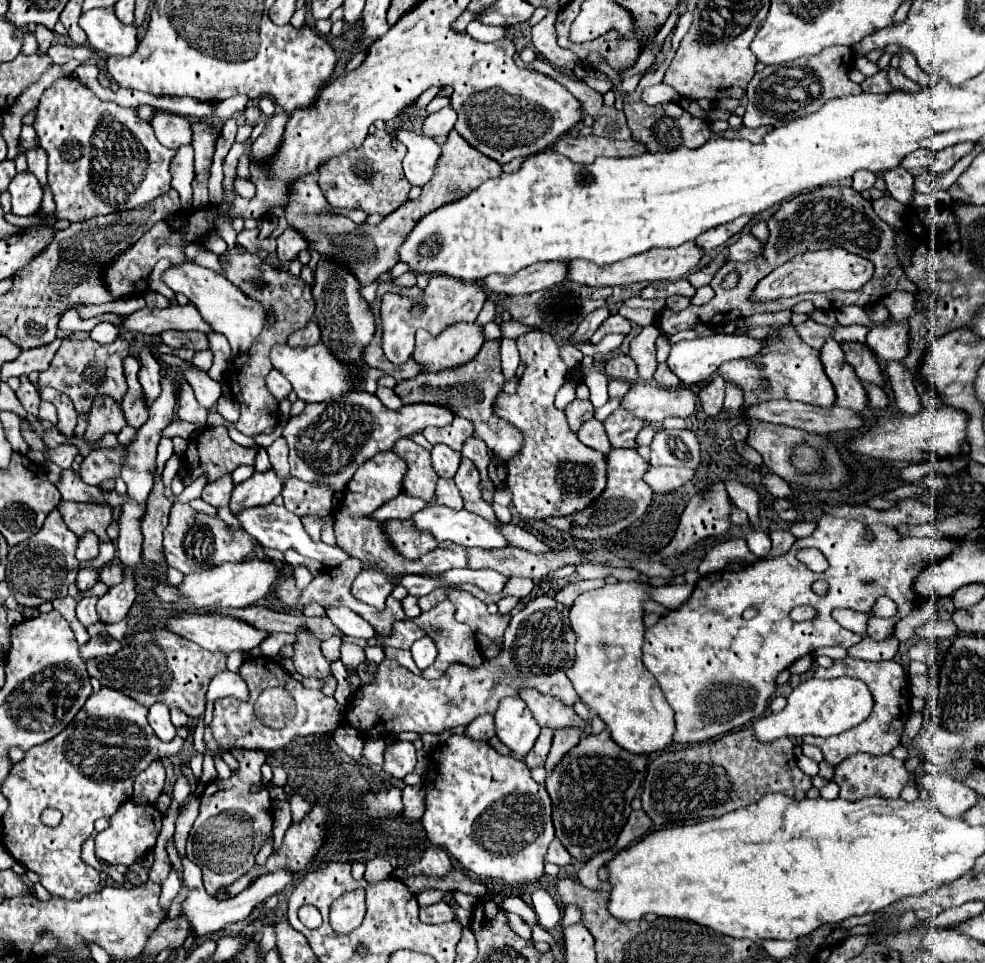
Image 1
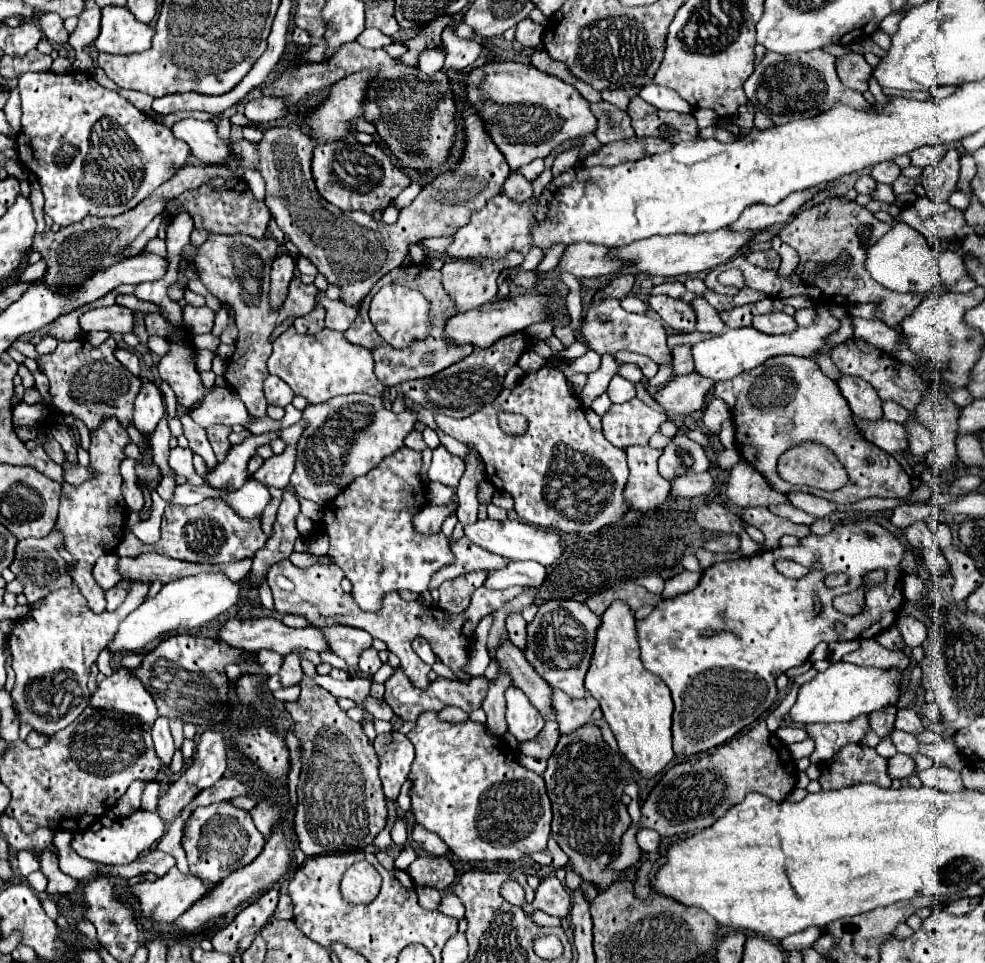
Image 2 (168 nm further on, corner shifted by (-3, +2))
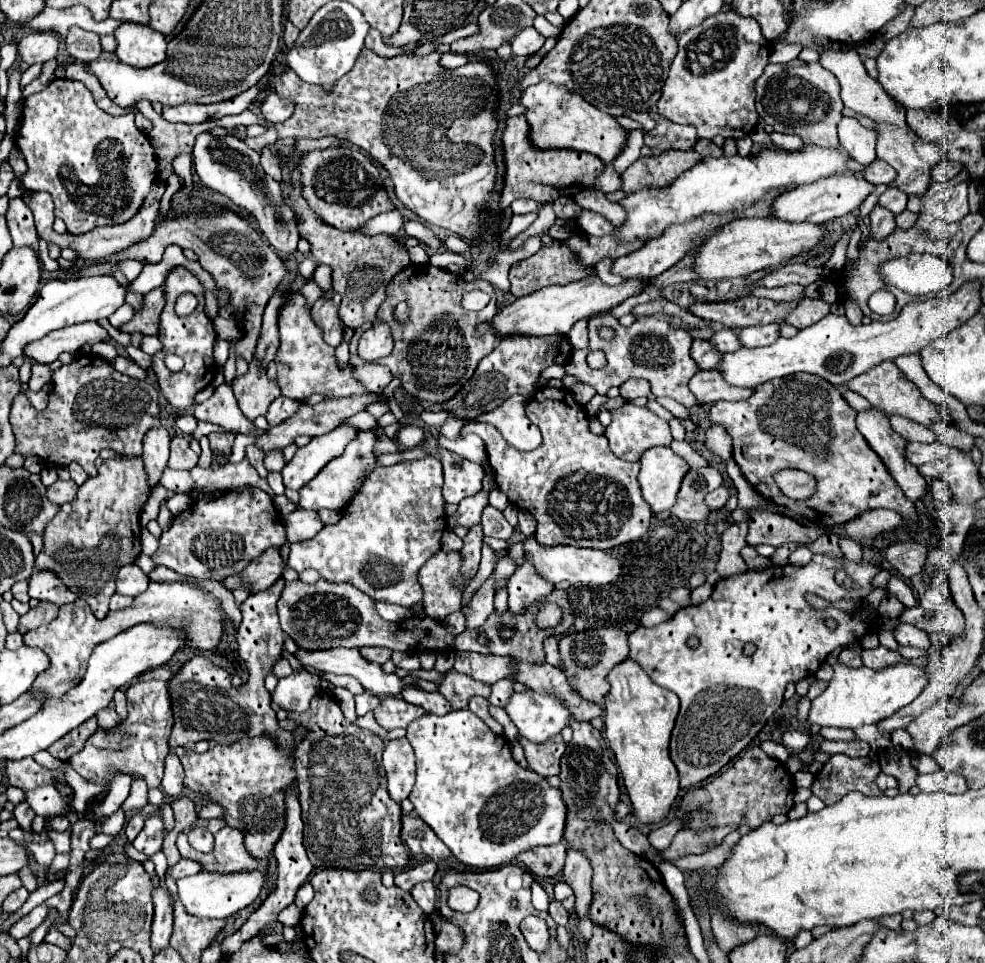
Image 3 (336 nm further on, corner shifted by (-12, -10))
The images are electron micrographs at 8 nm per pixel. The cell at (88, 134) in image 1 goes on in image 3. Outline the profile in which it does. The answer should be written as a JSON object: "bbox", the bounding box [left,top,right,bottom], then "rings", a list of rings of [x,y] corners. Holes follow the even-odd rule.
{"bbox":[15,80,157,236],"rings":[[[53,80],[45,90],[23,100],[23,120],[15,136],[15,146],[21,150],[29,168],[23,186],[27,190],[49,192],[55,202],[55,216],[59,216],[75,236],[87,234],[97,226],[129,222],[143,206],[157,178],[155,148],[149,136],[135,126],[133,114],[107,114],[95,104],[91,90],[73,80]]]}

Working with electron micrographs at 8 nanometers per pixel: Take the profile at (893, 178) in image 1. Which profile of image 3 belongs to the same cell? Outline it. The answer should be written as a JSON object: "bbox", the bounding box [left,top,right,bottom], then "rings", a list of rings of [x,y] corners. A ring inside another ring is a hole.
{"bbox":[863,160,895,186],"rings":[[[873,160],[871,164],[869,164],[869,168],[863,172],[863,176],[865,176],[865,180],[867,182],[871,182],[871,184],[885,184],[885,186],[889,186],[889,184],[893,184],[895,182],[895,170],[887,164],[887,162],[883,162],[883,160]]]}

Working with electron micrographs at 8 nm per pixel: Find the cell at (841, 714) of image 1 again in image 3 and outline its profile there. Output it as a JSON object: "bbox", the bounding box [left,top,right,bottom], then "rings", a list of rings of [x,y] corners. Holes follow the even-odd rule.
{"bbox":[807,656,927,730],"rings":[[[829,656],[827,662],[835,668],[835,676],[833,680],[829,680],[827,690],[811,702],[811,710],[807,716],[809,724],[853,728],[853,730],[865,724],[877,724],[879,720],[885,720],[903,706],[911,704],[927,686],[927,672],[911,664],[895,664],[877,672],[865,666],[861,668],[841,666],[835,656]]]}

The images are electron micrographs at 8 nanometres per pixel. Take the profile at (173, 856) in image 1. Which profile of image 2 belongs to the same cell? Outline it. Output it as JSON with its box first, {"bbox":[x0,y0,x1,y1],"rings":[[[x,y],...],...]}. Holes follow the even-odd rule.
{"bbox":[141,780,161,812],"rings":[[[154,780],[145,787],[142,799],[141,808],[150,812],[157,812],[158,800],[160,797],[161,783]]]}

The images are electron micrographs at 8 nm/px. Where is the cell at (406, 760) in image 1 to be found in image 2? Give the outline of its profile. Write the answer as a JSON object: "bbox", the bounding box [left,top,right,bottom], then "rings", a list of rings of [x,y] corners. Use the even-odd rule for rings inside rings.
{"bbox":[374,732,414,800],"rings":[[[388,732],[376,736],[374,748],[380,758],[382,792],[388,800],[396,800],[410,772],[410,764],[414,760],[414,748],[410,740],[400,732]]]}

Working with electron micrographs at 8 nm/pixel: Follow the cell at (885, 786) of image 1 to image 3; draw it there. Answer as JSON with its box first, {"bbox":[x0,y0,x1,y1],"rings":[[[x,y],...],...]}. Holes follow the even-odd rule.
{"bbox":[811,754,883,804],"rings":[[[833,754],[815,776],[811,792],[819,796],[825,804],[835,804],[853,790],[859,790],[867,796],[879,796],[883,794],[883,790],[875,784],[875,778],[879,774],[881,766],[875,760]]]}

